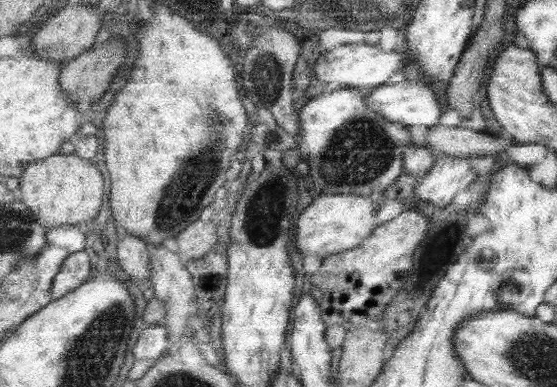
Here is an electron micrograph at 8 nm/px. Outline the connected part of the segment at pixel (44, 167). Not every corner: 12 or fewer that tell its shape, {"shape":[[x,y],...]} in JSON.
{"shape":[[57,154],[31,164],[21,200],[41,225],[100,217],[107,180],[97,162]]}

